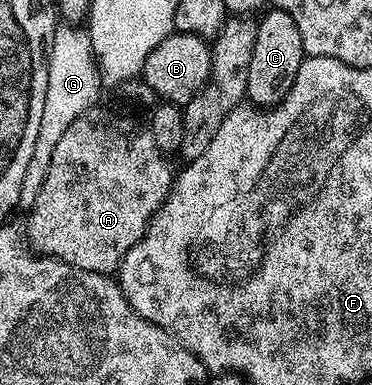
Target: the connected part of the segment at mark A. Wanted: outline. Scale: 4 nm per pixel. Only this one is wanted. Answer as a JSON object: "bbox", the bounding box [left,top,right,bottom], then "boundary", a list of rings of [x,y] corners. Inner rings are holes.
{"bbox":[28,104,176,276],"boundary":[[[102,104],[91,106],[76,120],[72,120],[72,125],[66,129],[64,136],[60,136],[60,141],[56,143],[56,148],[52,151],[52,164],[48,164],[48,176],[44,178],[44,184],[36,196],[34,205],[29,207],[28,210],[28,214],[30,214],[29,245],[39,255],[47,258],[59,258],[61,262],[67,262],[88,272],[96,272],[107,276],[113,275],[119,264],[124,260],[126,253],[146,235],[146,229],[150,227],[154,213],[166,203],[166,197],[170,195],[170,189],[173,188],[176,177],[175,167],[170,167],[170,161],[171,159],[162,153],[162,150],[156,144],[156,140],[152,140],[149,125],[142,123],[141,126],[136,119],[129,118],[126,114],[117,114],[114,110],[105,110]]]}

